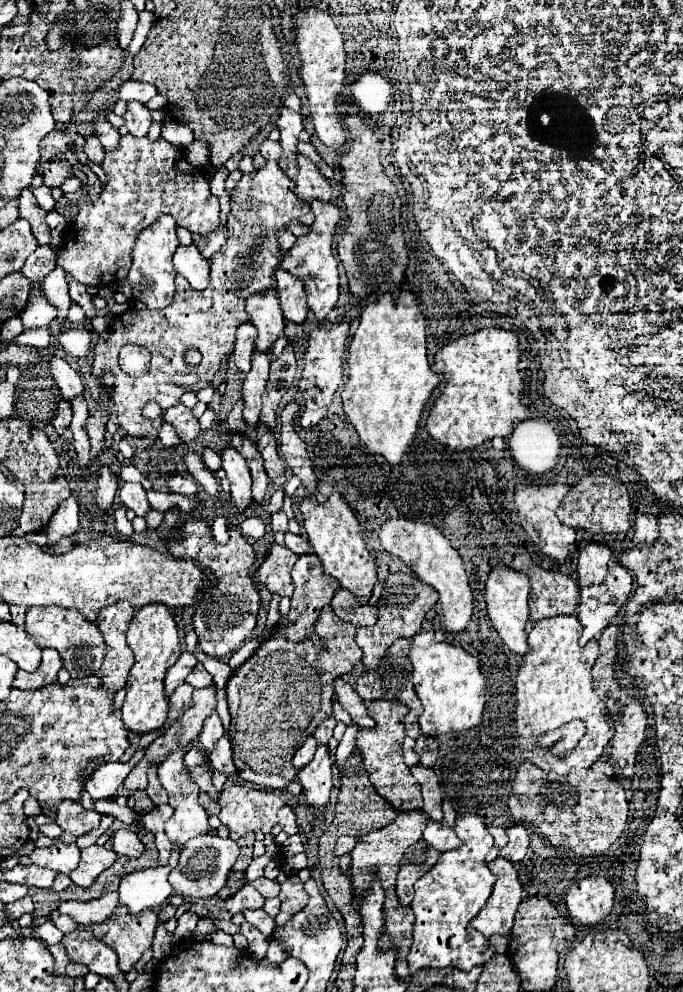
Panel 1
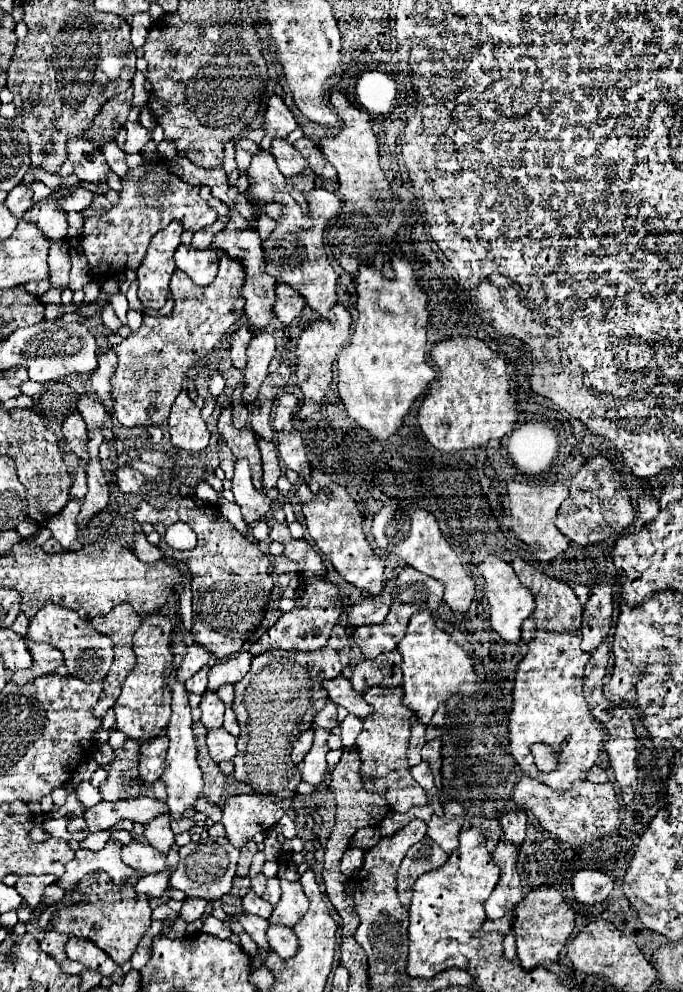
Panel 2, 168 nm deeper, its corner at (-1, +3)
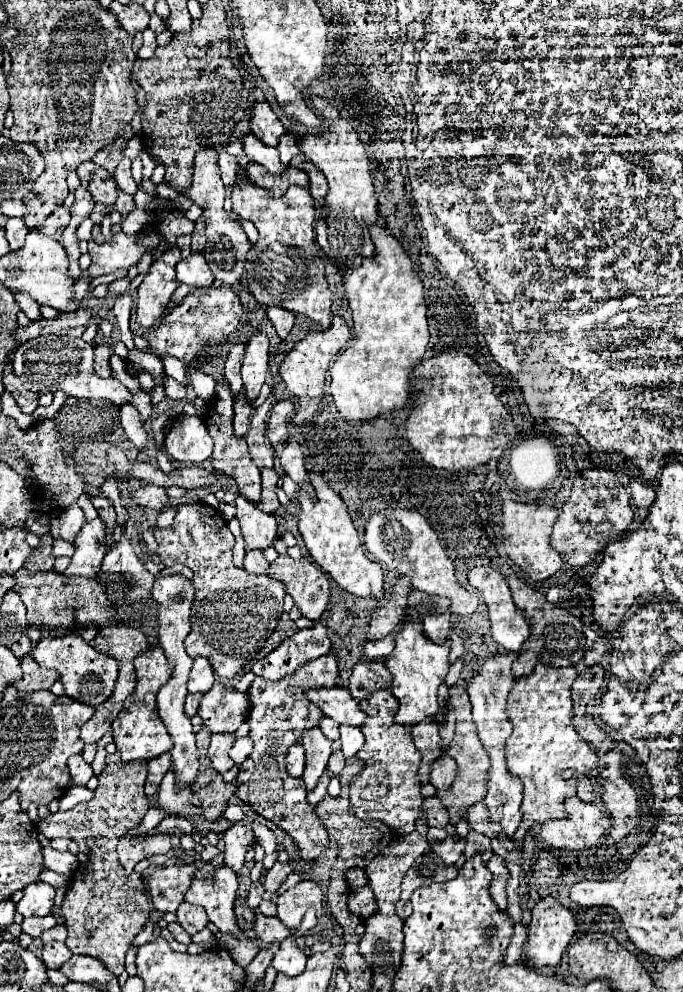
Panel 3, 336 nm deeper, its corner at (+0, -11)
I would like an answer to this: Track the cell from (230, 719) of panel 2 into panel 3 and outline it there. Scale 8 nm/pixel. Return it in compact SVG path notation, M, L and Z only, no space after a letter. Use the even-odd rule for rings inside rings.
M235 738L229 756L235 760L235 764L241 764L251 754L251 748L251 738Z

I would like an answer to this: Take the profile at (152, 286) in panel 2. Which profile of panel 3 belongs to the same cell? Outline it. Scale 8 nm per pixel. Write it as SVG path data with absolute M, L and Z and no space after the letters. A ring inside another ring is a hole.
M177 246L167 248L153 264L141 286L137 288L137 322L141 326L153 326L165 312L171 294L179 286L175 278L175 266L181 260Z

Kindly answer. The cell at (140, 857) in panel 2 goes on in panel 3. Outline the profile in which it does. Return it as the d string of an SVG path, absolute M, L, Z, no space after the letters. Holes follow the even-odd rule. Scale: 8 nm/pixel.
M193 864L181 866L181 868L179 866L167 866L167 868L159 866L159 868L155 868L155 872L145 878L153 908L163 912L163 914L165 912L175 914L175 910L183 902L183 894L191 886L193 872L195 872Z

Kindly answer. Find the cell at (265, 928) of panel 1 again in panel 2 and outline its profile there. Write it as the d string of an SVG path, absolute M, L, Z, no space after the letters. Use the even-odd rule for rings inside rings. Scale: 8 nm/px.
M270 924L268 928L268 942L272 946L272 950L282 958L282 960L290 960L296 952L298 952L298 938L292 932L292 928L284 928L278 924Z

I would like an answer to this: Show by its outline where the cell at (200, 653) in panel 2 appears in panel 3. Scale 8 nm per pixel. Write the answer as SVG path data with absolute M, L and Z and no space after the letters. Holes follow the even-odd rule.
M195 658L193 660L193 668L189 674L189 682L187 682L187 690L193 692L201 692L205 694L207 690L211 690L213 686L213 668L207 662L207 658Z

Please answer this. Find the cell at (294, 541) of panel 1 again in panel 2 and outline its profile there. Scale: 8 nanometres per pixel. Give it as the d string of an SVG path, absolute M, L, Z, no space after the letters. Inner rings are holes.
M290 540L284 546L282 554L298 564L298 572L304 578L310 578L310 576L326 578L324 560L320 558L320 554L314 550L314 546L310 542L306 542L306 540Z

